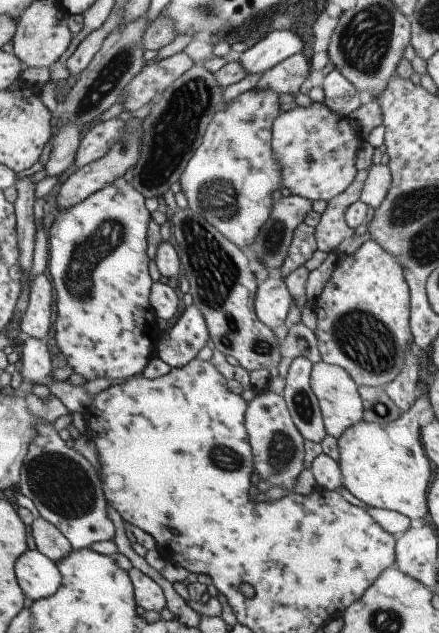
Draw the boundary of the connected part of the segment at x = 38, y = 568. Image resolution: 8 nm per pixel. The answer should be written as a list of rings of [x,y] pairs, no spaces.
[[[31,548],[16,560],[16,579],[25,597],[47,598],[58,591],[61,573],[57,565],[42,555],[36,548]]]

